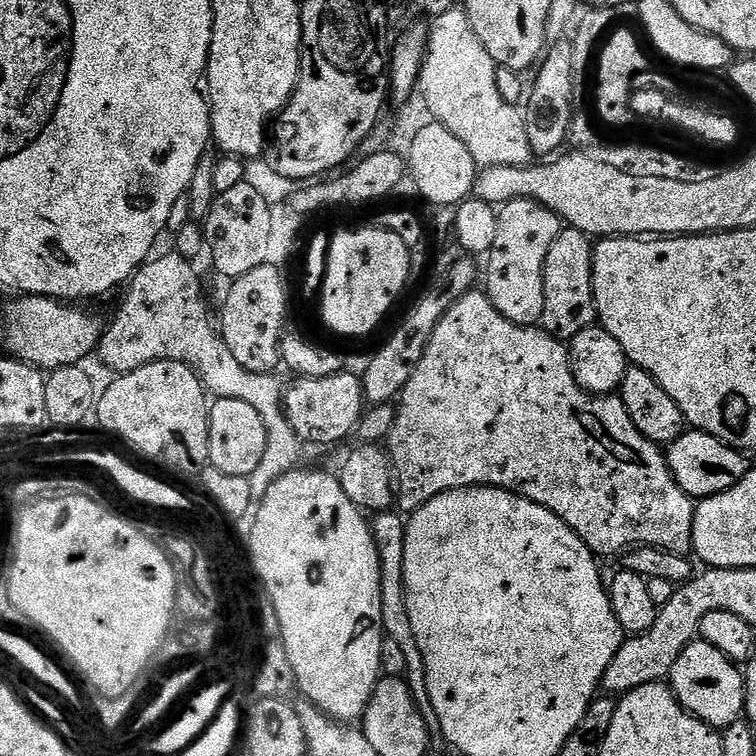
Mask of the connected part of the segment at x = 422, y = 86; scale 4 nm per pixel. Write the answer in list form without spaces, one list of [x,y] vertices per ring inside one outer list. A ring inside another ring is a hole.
[[[463,7],[446,10],[446,14],[435,17],[431,21],[432,29],[426,32],[426,51],[424,65],[420,71],[418,90],[425,95],[427,105],[434,114],[436,123],[446,126],[466,150],[470,150],[470,158],[480,168],[490,166],[527,166],[533,163],[532,148],[528,145],[524,129],[524,113],[515,104],[508,104],[502,94],[498,94],[496,73],[498,66],[490,54],[486,54],[486,46],[478,42],[478,34],[470,26],[470,18]]]

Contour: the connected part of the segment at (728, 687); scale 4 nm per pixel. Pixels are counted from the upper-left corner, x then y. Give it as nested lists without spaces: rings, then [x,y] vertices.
[[[695,639],[674,662],[670,687],[687,712],[693,712],[702,722],[712,728],[729,728],[735,720],[744,716],[744,674],[722,650],[710,646],[710,642]]]

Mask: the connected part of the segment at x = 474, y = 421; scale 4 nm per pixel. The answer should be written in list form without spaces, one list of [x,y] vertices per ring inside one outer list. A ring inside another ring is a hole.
[[[483,291],[466,293],[450,306],[450,310],[446,310],[442,320],[430,334],[430,340],[422,354],[422,362],[418,362],[414,374],[410,374],[410,382],[406,382],[406,386],[400,391],[395,409],[394,426],[386,437],[386,453],[394,473],[395,499],[401,513],[414,513],[423,504],[430,502],[430,498],[448,492],[451,488],[505,488],[507,492],[516,492],[530,502],[538,502],[538,506],[546,506],[546,510],[558,514],[558,518],[562,518],[562,522],[566,522],[566,526],[570,526],[570,530],[574,530],[574,534],[578,534],[578,538],[582,538],[582,542],[586,542],[586,546],[597,557],[612,556],[615,552],[620,554],[633,546],[661,548],[679,556],[688,556],[692,552],[696,504],[691,496],[684,493],[682,486],[678,486],[668,465],[665,449],[638,434],[638,426],[630,422],[630,414],[626,414],[626,406],[622,406],[619,395],[593,396],[591,392],[578,386],[572,373],[572,363],[568,360],[568,349],[561,341],[544,331],[543,327],[512,324],[502,318],[502,314],[498,314],[498,310]]]

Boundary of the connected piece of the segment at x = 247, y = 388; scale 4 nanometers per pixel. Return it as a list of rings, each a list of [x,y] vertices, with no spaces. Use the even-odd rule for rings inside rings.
[[[160,256],[149,259],[141,268],[136,271],[130,283],[127,285],[128,293],[124,296],[124,301],[120,304],[120,309],[116,312],[116,317],[112,320],[112,325],[103,329],[98,345],[98,357],[112,374],[123,374],[133,372],[147,364],[153,364],[159,360],[181,360],[195,370],[200,377],[204,391],[209,397],[216,400],[237,400],[247,402],[249,406],[254,406],[258,414],[262,414],[262,422],[266,426],[266,454],[262,454],[262,462],[258,462],[258,470],[250,474],[247,478],[250,482],[250,494],[253,501],[259,502],[266,498],[266,490],[282,478],[282,474],[293,471],[300,460],[300,455],[306,451],[305,445],[294,434],[294,426],[286,418],[282,407],[282,383],[279,375],[266,372],[251,372],[246,370],[230,354],[230,346],[218,335],[217,325],[208,317],[208,304],[204,301],[204,288],[200,285],[200,276],[192,269],[192,264],[184,256]]]

